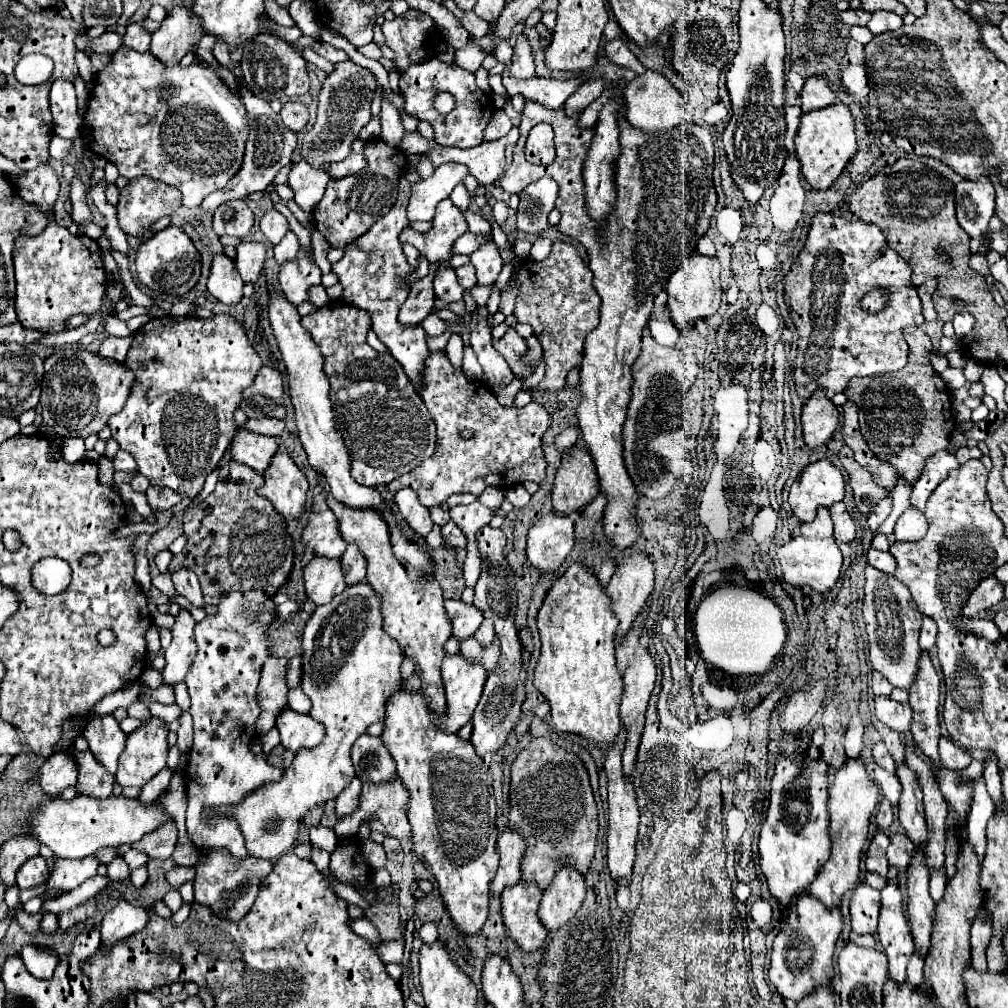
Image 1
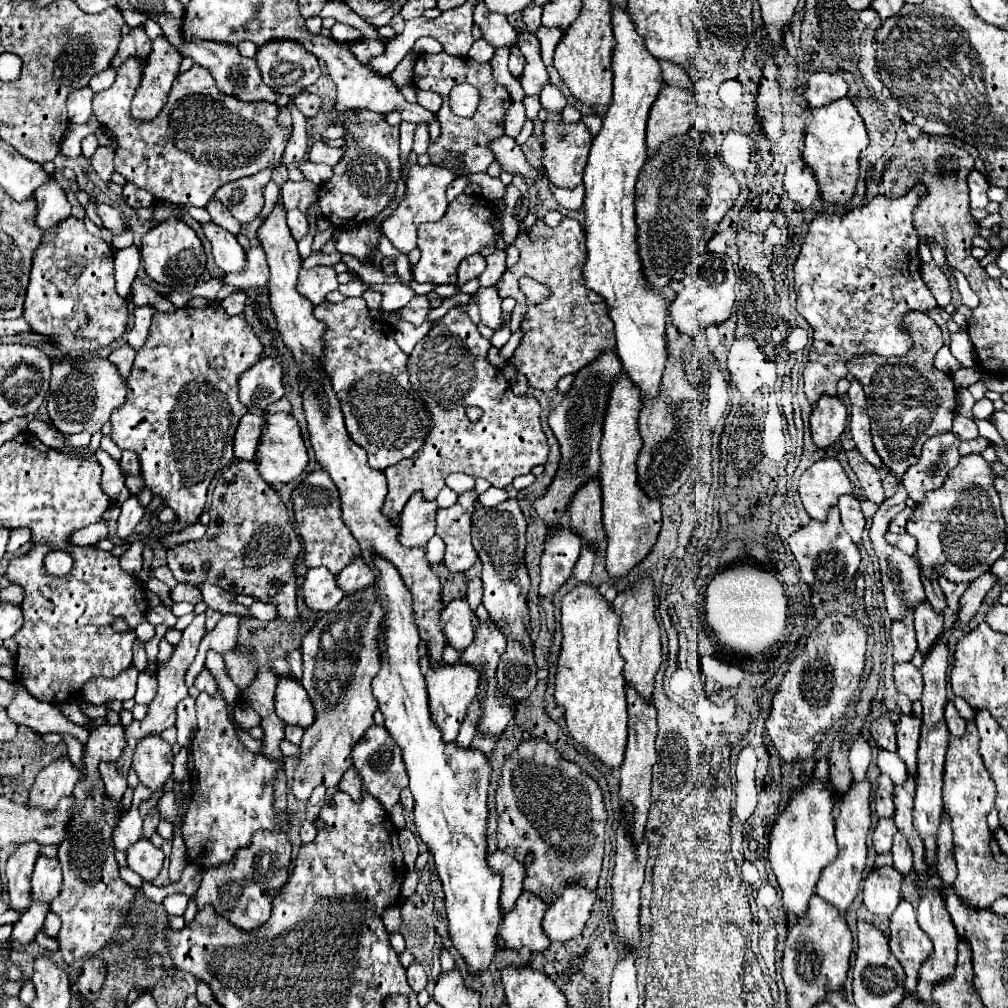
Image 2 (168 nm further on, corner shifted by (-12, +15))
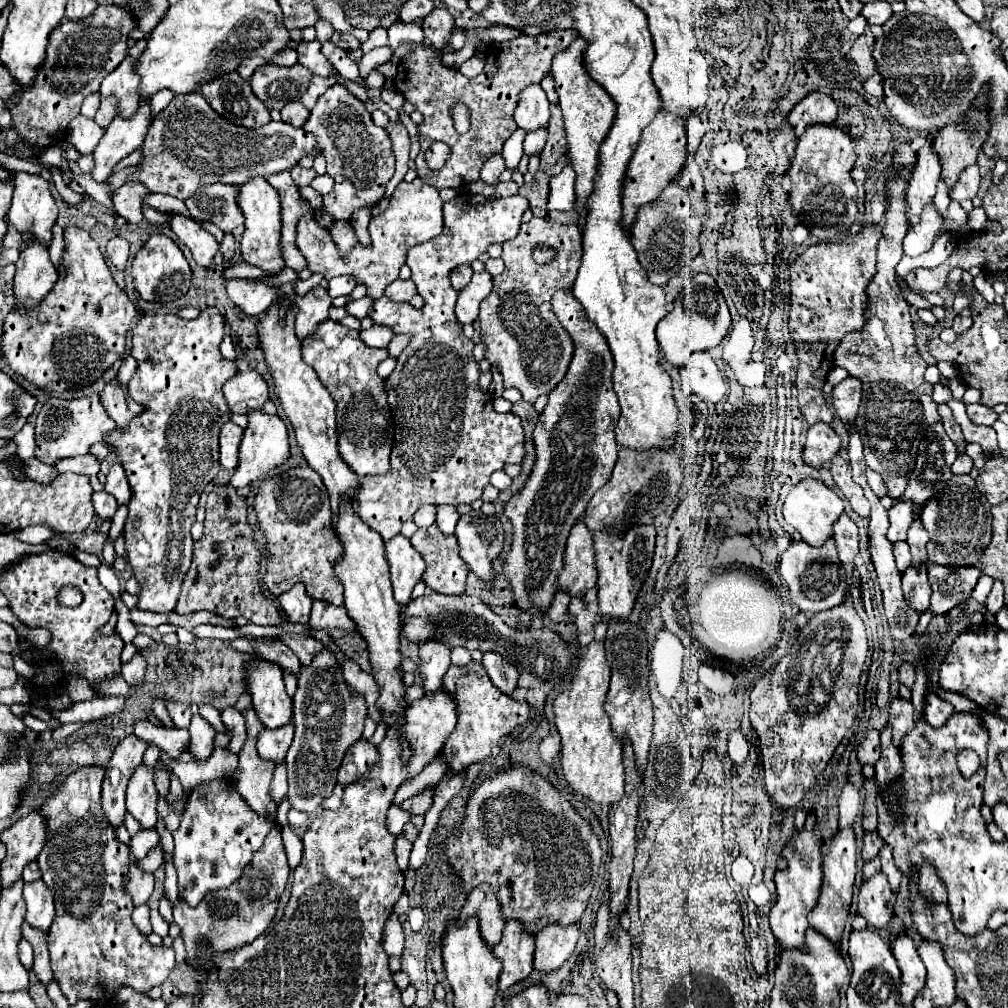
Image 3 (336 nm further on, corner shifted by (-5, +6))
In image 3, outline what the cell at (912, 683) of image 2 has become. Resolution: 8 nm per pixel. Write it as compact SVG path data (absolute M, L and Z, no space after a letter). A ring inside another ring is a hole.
M902 664L900 668L898 668L898 676L900 676L900 684L904 684L904 686L912 686L914 684L914 676L916 676L916 670L914 670L914 666L912 664Z

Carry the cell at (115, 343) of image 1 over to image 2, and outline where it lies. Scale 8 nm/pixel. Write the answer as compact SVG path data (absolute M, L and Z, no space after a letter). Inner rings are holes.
M123 345L123 347L119 347L119 349L115 349L111 353L109 361L117 365L121 379L127 379L129 377L129 371L133 367L133 361L135 361L135 351L129 345Z

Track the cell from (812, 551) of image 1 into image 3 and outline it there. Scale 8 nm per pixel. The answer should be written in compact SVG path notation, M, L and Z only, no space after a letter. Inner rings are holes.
M830 538L828 542L824 542L818 548L808 546L808 542L804 542L804 540L792 542L788 546L788 550L782 554L780 572L782 572L784 582L790 588L792 602L802 612L822 612L822 610L834 608L846 596L846 570L842 566L842 562L838 562L834 538Z

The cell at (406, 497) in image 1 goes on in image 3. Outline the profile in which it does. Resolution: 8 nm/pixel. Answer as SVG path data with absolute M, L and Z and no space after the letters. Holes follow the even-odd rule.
M398 534L386 542L386 558L390 566L390 580L394 588L394 598L398 604L410 600L412 588L424 574L424 558L412 550L410 538Z

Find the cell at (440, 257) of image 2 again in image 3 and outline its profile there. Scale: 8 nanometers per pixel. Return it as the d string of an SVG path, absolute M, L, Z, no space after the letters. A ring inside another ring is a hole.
M460 194L444 204L444 232L424 244L408 250L408 266L412 270L412 282L418 294L424 298L424 308L416 310L408 302L392 302L388 298L374 300L370 318L376 324L388 324L394 334L412 334L410 344L402 350L394 372L386 380L388 402L394 412L396 434L390 458L390 470L384 476L360 478L358 514L376 530L384 542L400 534L406 520L412 520L416 510L424 504L472 504L482 496L484 486L490 484L490 474L504 470L508 464L522 464L524 460L524 430L520 418L512 412L500 414L494 410L494 398L478 384L480 364L472 358L474 342L462 334L460 322L456 322L454 308L458 292L450 286L450 272L460 264L470 264L480 258L488 246L504 244L516 238L522 224L522 214L528 210L528 200L520 194L508 198L486 198L478 194Z

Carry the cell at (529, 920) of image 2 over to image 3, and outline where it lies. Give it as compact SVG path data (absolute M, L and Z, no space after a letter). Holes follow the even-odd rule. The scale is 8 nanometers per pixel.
M508 920L502 940L494 946L494 954L502 960L504 968L500 972L500 990L524 980L532 970L532 950L534 950L534 936L524 930L524 924L516 920Z

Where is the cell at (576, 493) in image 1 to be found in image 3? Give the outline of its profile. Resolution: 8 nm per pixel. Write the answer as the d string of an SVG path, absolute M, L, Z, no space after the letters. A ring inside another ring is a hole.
M578 518L570 530L564 566L558 576L558 586L568 594L584 596L588 590L596 586L596 566L594 566L594 550L592 550L592 532L584 526L584 518Z

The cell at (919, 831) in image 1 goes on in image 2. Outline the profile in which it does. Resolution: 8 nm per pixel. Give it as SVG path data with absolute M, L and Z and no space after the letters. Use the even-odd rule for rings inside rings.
M901 713L897 723L897 755L905 761L913 777L915 777L915 759L919 747L919 729L921 729L921 721L917 715Z

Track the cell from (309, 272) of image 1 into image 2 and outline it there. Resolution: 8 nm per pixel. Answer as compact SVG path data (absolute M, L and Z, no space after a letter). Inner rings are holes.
M315 267L311 271L303 271L299 273L299 283L297 283L297 291L311 301L311 305L321 305L325 301L325 297L335 291L339 287L337 283L337 273L333 267Z

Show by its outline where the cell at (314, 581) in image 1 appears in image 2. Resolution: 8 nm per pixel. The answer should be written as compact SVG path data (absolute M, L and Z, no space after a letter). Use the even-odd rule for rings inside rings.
M323 567L309 569L301 589L305 605L315 613L329 613L343 599L343 593L339 593L339 587L335 585L335 575Z

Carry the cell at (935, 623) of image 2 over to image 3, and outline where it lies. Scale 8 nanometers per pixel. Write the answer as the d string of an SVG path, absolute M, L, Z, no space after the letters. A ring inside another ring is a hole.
M922 566L920 570L916 568L908 568L902 574L902 590L904 590L904 598L910 606L914 606L914 610L918 614L926 612L930 608L930 586L928 586L928 576L926 576L926 568Z

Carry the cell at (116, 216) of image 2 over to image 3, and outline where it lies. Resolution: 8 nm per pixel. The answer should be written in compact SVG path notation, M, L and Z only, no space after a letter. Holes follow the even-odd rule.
M112 238L106 244L106 256L110 258L110 262L120 272L124 272L124 266L126 266L126 260L128 260L128 246L130 244L126 240L122 240L122 238Z

